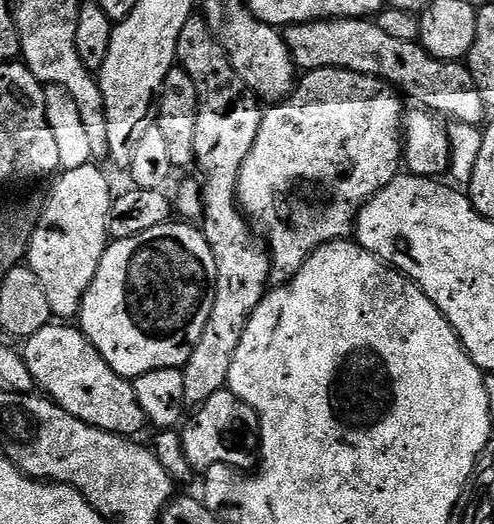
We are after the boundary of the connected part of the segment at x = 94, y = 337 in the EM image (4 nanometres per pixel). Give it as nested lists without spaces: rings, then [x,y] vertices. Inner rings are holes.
[[[170,221],[163,225],[155,225],[155,229],[147,229],[143,233],[132,235],[130,239],[112,240],[106,246],[103,257],[99,261],[99,269],[95,273],[95,281],[91,281],[91,285],[81,302],[79,330],[88,337],[91,345],[95,345],[95,349],[99,349],[103,361],[107,361],[107,365],[111,365],[111,369],[115,369],[115,373],[119,373],[125,379],[132,381],[139,378],[143,373],[151,373],[151,369],[184,368],[199,341],[199,337],[203,337],[203,325],[207,325],[207,317],[211,317],[214,301],[215,257],[211,253],[211,245],[207,245],[204,231],[201,230],[200,226],[189,221]]]

